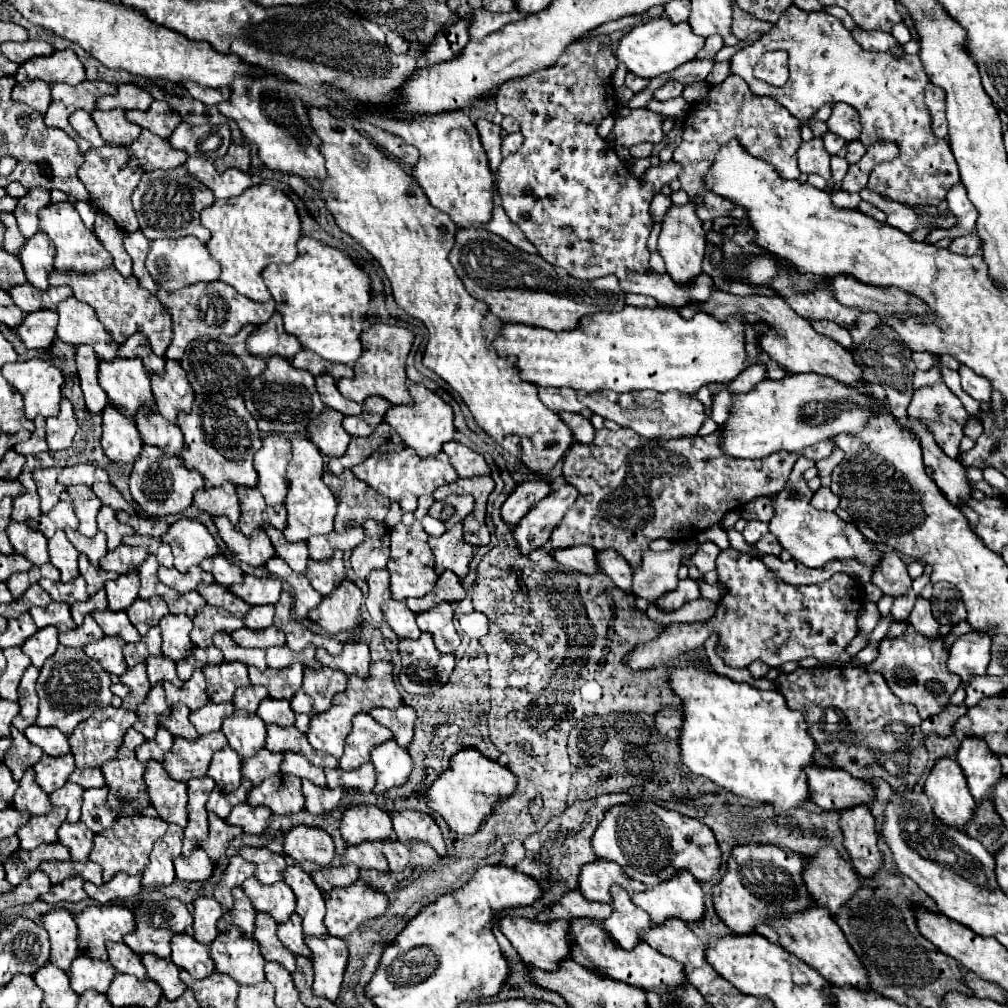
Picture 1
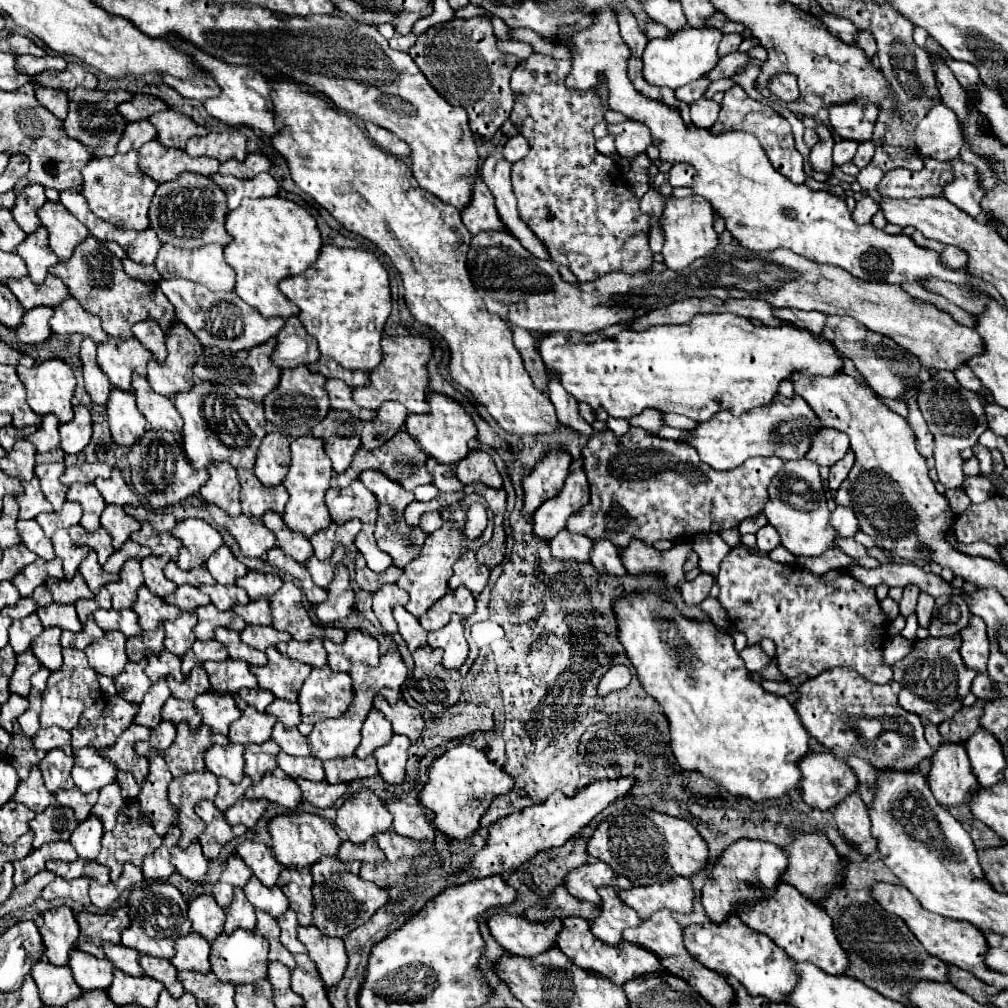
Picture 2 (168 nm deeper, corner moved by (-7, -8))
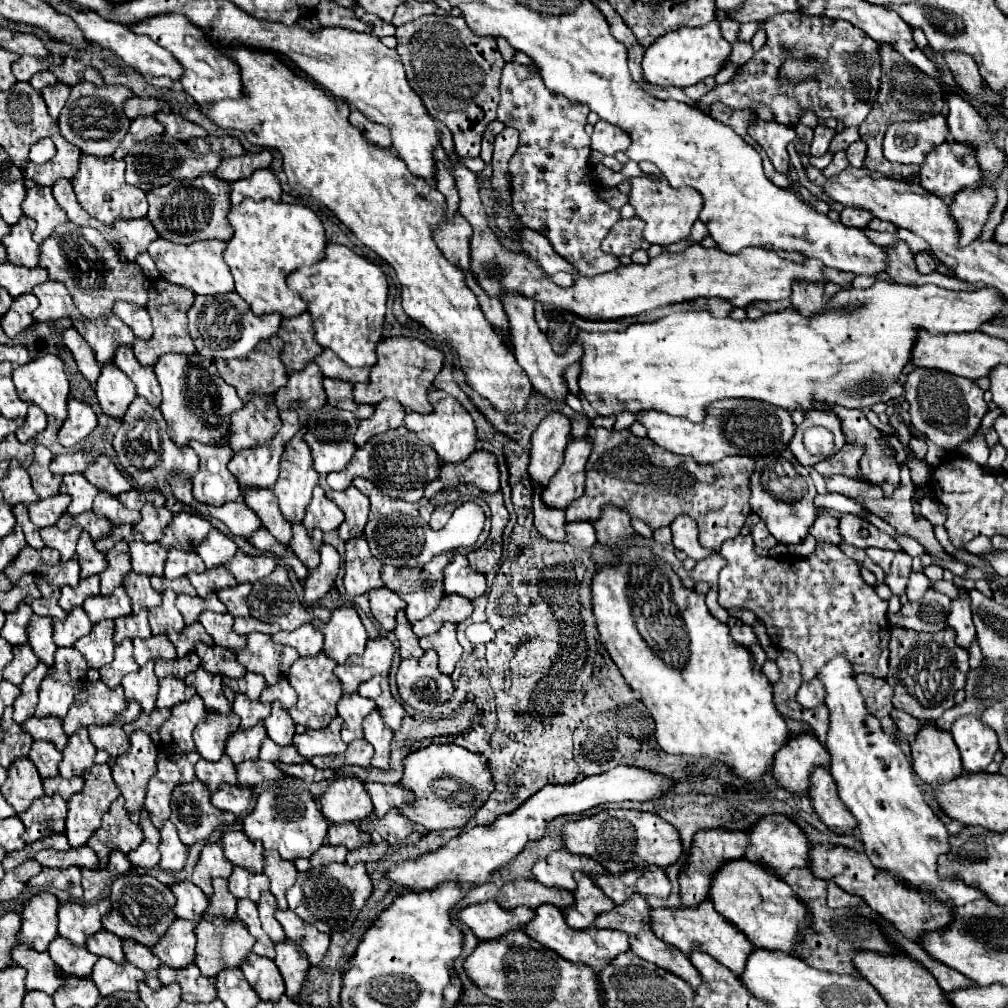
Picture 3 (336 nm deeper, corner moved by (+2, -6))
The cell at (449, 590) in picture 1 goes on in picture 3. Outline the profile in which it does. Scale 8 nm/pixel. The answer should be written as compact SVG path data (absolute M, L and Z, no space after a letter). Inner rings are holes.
M444 596L440 606L424 620L418 620L412 626L412 630L418 638L422 638L422 636L428 636L430 632L438 632L444 622L460 624L466 618L470 618L470 614L472 614L472 602L470 600L464 600L462 596Z

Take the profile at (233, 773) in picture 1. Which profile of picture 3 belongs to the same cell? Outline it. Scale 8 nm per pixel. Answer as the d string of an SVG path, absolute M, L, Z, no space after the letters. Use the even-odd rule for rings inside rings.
M206 710L206 716L194 728L194 744L204 760L220 760L224 754L224 744L228 736L240 726L240 718L236 714L220 714L214 710Z

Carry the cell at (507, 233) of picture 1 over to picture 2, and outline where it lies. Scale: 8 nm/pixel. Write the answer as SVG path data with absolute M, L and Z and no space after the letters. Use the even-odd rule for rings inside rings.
M477 178L477 186L473 192L473 202L469 204L469 210L461 212L463 224L471 234L479 234L483 230L501 230L509 232L509 228L499 218L499 212L495 208L495 198L489 194L489 188Z

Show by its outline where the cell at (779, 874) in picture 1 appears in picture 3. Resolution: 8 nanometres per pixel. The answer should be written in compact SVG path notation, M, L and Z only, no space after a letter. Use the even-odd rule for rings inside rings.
M712 828L712 830L702 830L694 836L690 854L686 858L686 864L680 870L678 884L680 884L680 898L684 906L696 906L704 898L708 898L712 874L716 868L720 868L722 862L726 860L738 860L744 856L744 850L748 846L748 834L746 832L728 832L722 828Z

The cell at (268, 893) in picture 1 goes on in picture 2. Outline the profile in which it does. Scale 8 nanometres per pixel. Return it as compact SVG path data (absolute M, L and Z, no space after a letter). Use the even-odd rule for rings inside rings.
M251 876L251 880L243 888L243 892L257 910L263 910L263 912L271 914L273 918L279 918L281 914L285 914L289 910L289 898L277 886L275 888L261 886L261 882L257 882L255 876Z

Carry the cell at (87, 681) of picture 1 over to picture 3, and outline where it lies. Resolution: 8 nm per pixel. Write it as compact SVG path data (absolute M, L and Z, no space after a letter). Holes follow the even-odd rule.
M58 648L56 660L40 686L36 716L64 718L76 692L84 688L88 664L76 648Z

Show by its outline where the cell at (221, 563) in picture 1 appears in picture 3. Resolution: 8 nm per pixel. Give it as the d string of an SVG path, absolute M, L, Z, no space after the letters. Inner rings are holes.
M212 528L206 540L196 548L196 554L204 560L206 568L214 568L226 564L236 554L236 550L238 546L234 544L232 538L222 534L218 528Z

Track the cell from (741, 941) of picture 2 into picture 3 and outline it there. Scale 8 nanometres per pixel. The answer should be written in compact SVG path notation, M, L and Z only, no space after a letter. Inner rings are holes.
M708 898L694 908L684 908L684 906L680 906L680 908L664 908L664 906L662 908L652 908L650 910L650 926L660 940L680 948L680 952L684 952L686 956L690 956L692 948L698 944L698 948L702 952L710 954L712 958L716 958L720 964L724 964L726 968L730 968L736 974L740 974L744 970L748 954L754 950L754 946L744 936L744 932L740 932L734 924L726 922L714 910L714 906Z

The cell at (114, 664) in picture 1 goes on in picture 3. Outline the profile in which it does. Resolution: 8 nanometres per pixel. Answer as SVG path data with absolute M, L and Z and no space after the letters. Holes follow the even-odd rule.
M102 620L92 626L92 632L80 640L76 640L74 648L86 658L90 668L102 668L114 658L114 620Z

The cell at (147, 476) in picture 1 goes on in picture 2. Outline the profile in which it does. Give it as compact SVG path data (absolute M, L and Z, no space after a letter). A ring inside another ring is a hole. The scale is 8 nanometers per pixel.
M147 430L145 438L129 452L131 462L131 484L137 496L141 496L153 510L167 508L171 504L183 502L197 494L199 488L209 480L207 470L193 470L185 458L183 448L175 440L175 434L167 430Z

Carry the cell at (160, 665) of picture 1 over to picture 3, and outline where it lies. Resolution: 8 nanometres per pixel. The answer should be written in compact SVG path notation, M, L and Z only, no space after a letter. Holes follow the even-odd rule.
M166 634L150 636L146 640L134 638L134 658L138 666L144 666L148 660L176 660L176 648Z

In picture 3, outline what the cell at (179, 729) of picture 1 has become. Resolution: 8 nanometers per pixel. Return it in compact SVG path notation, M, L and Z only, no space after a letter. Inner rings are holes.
M166 676L160 680L160 692L156 698L158 708L172 708L188 698L188 686L184 680L178 680L174 676Z

